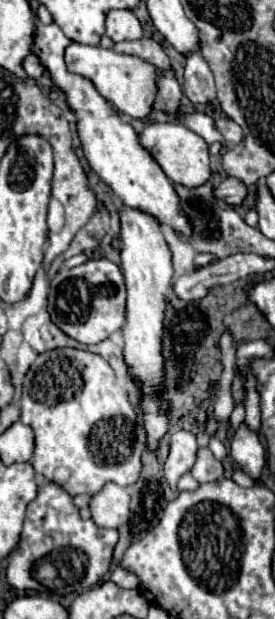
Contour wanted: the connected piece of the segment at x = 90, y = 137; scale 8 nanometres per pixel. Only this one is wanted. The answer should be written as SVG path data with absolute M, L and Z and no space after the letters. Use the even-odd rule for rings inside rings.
M35 20L35 26L37 30L35 30L33 54L37 54L39 60L45 64L45 68L49 70L53 84L65 92L67 104L77 116L77 130L79 130L79 138L81 138L85 156L89 160L89 166L113 190L113 194L121 198L125 206L151 214L159 224L171 226L181 236L191 236L191 220L187 218L187 214L183 214L179 194L175 192L171 180L165 176L161 166L139 144L137 132L133 130L133 126L117 118L115 106L109 100L105 100L89 80L85 80L83 76L71 74L67 70L63 54L65 54L65 48L71 44L71 40L63 34L63 30L57 24L45 26L39 20Z

